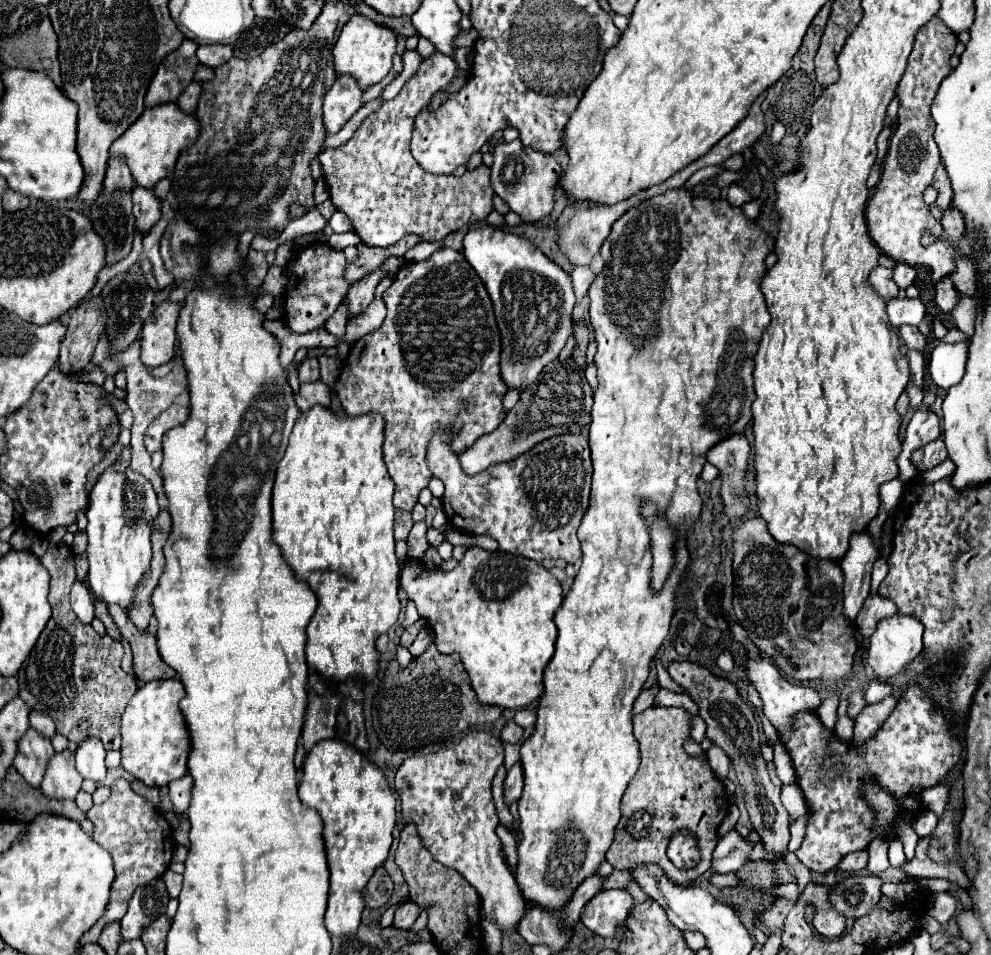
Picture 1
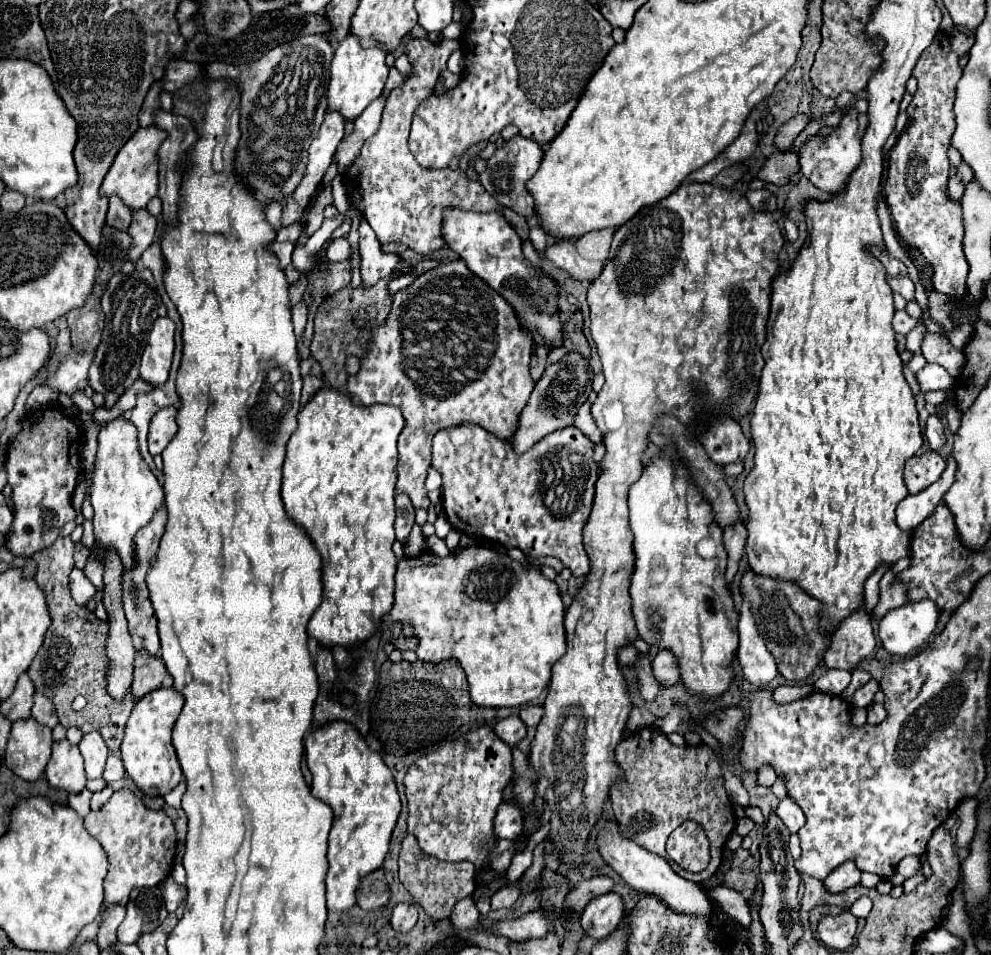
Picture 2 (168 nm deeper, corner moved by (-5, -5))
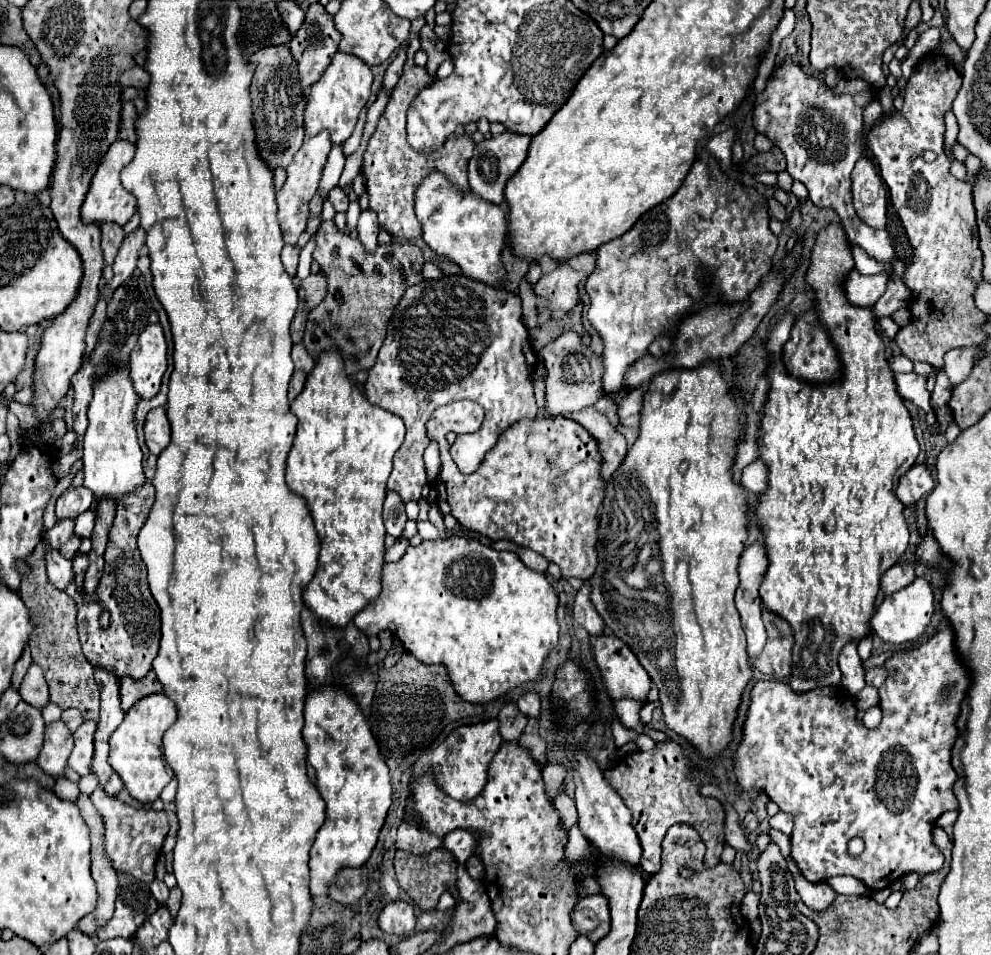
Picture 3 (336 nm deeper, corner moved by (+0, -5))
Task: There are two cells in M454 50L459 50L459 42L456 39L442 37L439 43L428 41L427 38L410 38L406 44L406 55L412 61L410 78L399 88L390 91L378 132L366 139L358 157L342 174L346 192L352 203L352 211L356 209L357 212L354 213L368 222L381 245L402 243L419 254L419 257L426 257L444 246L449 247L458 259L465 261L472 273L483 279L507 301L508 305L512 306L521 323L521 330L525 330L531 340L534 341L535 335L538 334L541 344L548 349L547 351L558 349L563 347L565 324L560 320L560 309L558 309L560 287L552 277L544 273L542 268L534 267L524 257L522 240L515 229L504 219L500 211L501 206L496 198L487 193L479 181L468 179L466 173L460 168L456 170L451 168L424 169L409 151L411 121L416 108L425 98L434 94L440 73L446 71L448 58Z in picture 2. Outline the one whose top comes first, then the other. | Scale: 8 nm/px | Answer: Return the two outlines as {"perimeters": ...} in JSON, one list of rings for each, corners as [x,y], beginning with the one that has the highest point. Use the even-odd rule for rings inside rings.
{"perimeters":[[[[441,37],[441,42],[433,43],[427,38],[410,38],[405,47],[406,55],[412,61],[412,72],[410,78],[399,88],[390,91],[386,108],[382,112],[380,128],[372,137],[366,139],[362,150],[346,172],[342,174],[346,192],[350,198],[352,211],[360,215],[368,222],[373,229],[379,244],[393,244],[394,242],[405,244],[408,248],[419,254],[419,257],[426,257],[438,249],[446,246],[443,234],[444,213],[447,209],[477,211],[479,213],[499,212],[500,204],[496,198],[487,193],[479,181],[468,179],[466,173],[460,168],[447,169],[424,169],[409,151],[409,135],[411,121],[425,98],[434,94],[434,88],[440,79],[440,73],[446,71],[450,54],[454,50],[459,50],[459,42],[456,39],[445,39]]],[[[447,209],[444,213],[443,234],[446,246],[465,261],[468,269],[493,288],[498,295],[512,306],[521,330],[525,330],[531,340],[538,334],[541,344],[552,351],[563,347],[564,324],[560,320],[558,297],[560,287],[542,268],[537,268],[524,257],[522,240],[511,227],[502,212],[479,213]]]]}

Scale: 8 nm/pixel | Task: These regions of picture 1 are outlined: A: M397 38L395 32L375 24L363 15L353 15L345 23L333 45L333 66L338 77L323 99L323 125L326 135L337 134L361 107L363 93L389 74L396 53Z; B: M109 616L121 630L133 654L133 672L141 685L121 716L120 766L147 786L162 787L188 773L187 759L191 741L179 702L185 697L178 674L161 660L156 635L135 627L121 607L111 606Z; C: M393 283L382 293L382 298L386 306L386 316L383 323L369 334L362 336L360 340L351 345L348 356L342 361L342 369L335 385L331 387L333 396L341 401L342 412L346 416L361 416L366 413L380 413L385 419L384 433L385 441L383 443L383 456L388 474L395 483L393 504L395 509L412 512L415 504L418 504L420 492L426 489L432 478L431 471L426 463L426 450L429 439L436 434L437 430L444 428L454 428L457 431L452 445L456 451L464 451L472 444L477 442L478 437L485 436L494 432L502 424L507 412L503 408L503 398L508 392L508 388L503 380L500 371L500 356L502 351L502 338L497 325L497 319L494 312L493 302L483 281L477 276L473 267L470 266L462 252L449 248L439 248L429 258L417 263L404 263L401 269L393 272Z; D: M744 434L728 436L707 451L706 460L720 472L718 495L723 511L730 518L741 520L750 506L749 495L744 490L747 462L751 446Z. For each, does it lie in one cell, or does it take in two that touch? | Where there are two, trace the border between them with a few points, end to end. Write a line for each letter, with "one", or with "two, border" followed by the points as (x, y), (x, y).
A: two, border (338, 76), (345, 74), (352, 77), (362, 93)
B: two, border (176, 678), (153, 679), (141, 684)
C: one
D: one

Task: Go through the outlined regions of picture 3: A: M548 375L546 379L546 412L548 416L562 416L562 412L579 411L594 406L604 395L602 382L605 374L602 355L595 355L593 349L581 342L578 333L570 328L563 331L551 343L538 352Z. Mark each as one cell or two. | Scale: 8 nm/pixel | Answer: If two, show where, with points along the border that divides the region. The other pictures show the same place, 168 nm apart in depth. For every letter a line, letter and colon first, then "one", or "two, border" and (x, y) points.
A: one

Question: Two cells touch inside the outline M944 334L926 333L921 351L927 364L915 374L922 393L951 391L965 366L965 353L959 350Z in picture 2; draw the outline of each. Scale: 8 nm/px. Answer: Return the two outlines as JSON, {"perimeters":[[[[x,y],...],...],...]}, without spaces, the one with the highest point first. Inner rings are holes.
{"perimeters":[[[[926,333],[922,339],[921,351],[927,364],[940,365],[953,376],[958,377],[965,366],[965,353],[948,340],[942,333]]],[[[926,364],[915,374],[922,393],[928,391],[951,391],[957,384],[957,377],[937,364]]]]}

